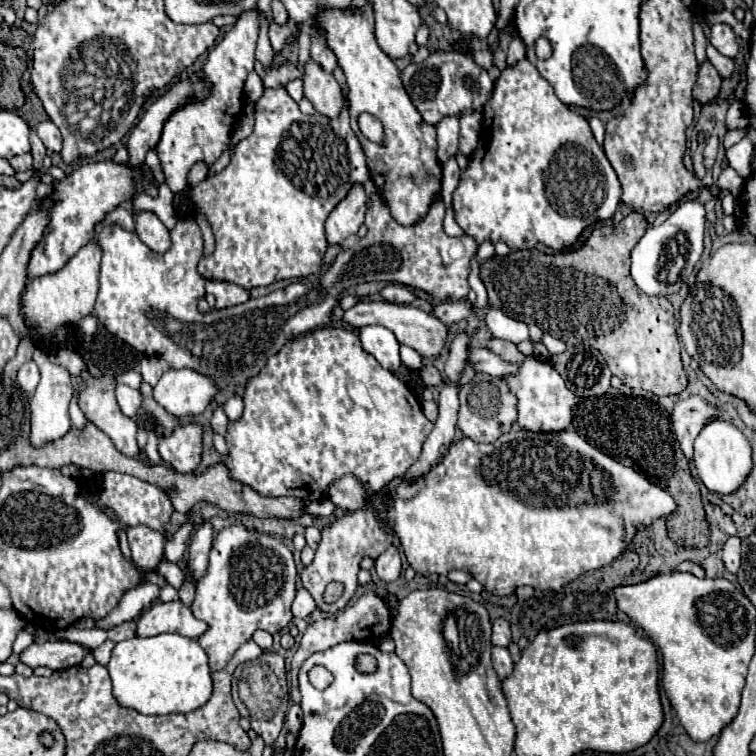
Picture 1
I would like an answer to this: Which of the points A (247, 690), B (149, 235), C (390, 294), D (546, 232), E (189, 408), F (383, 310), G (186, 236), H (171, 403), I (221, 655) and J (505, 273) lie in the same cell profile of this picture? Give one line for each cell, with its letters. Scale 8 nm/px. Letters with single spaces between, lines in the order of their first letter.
A
B
C
D
E H
F
G
I
J

